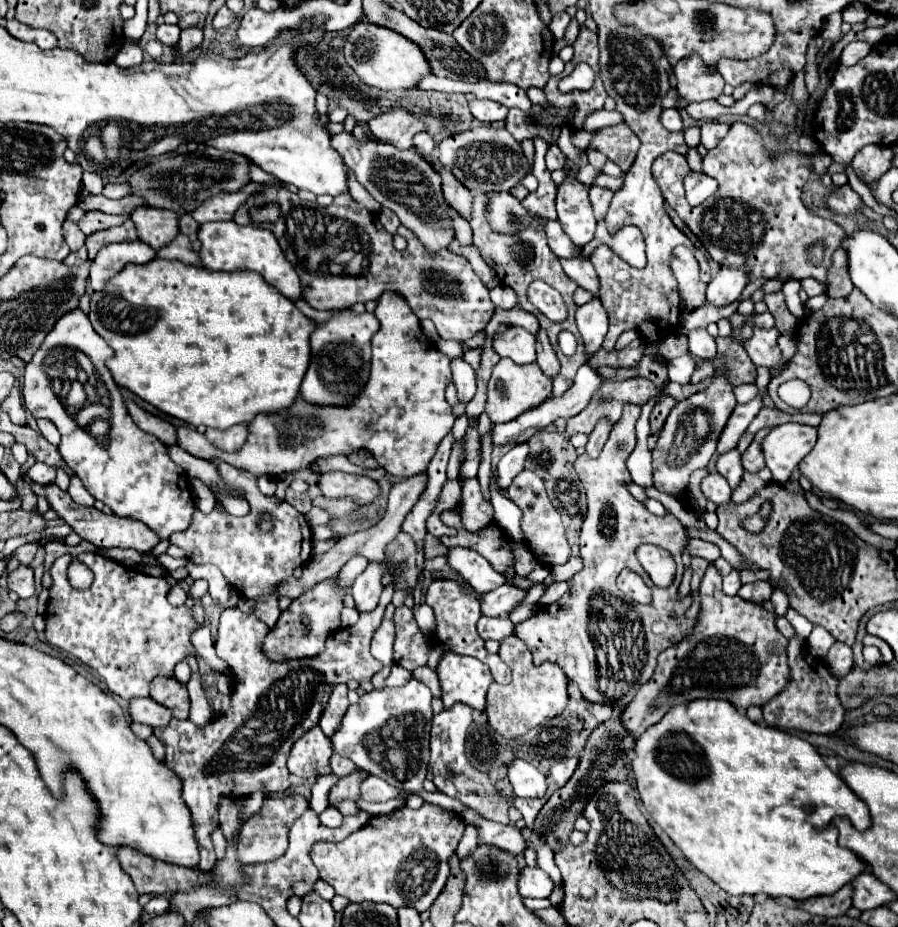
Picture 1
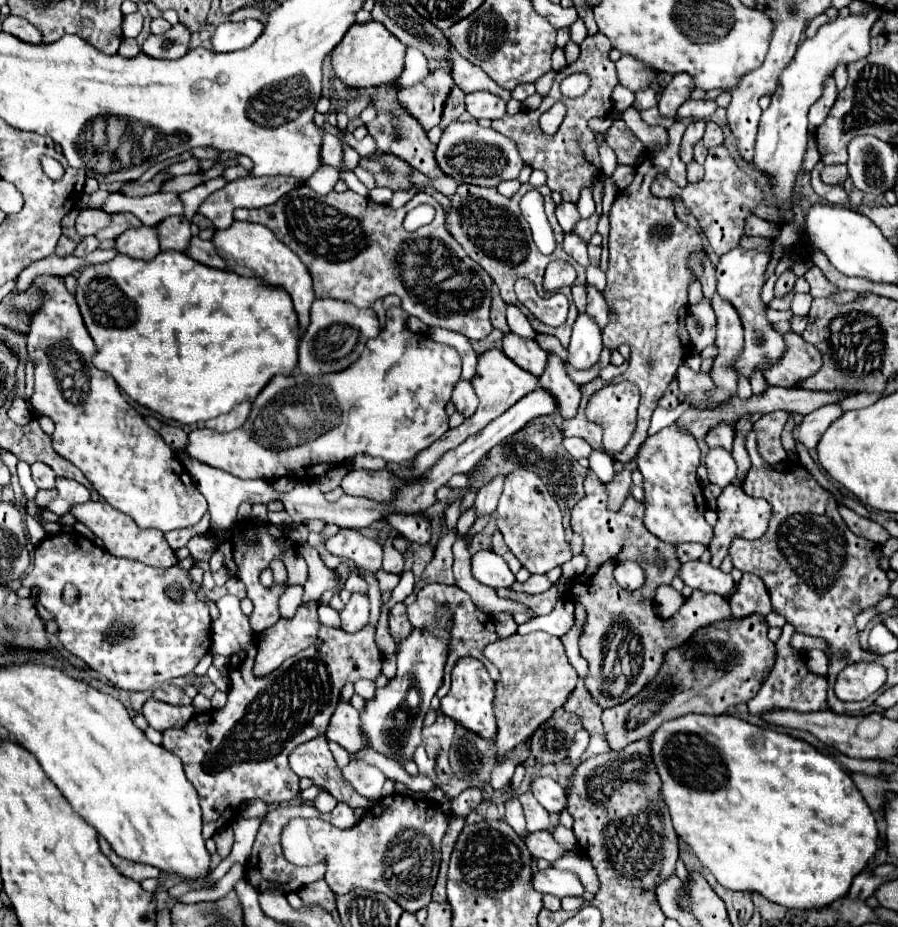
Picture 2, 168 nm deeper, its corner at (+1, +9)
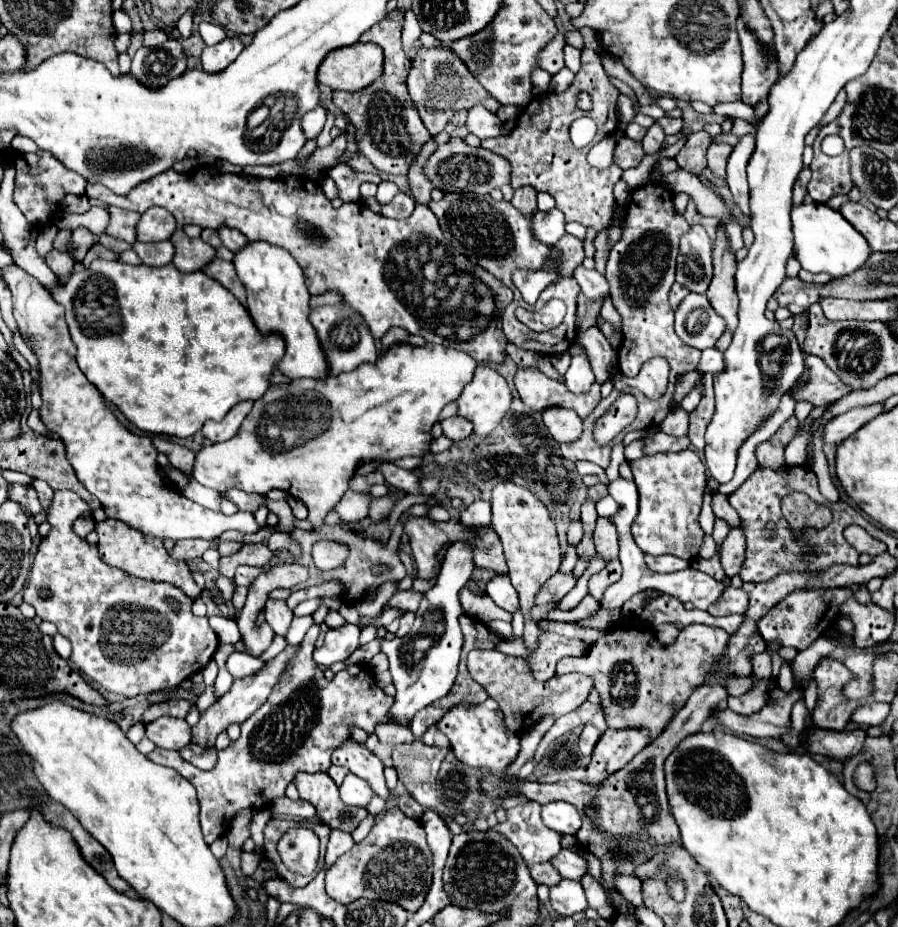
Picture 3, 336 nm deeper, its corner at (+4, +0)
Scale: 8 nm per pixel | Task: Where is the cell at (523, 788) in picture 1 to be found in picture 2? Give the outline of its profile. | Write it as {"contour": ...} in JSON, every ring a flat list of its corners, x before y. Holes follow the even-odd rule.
{"contour":[[549,776,533,778,531,780,531,792,543,804,543,808,547,808,551,814,559,814,565,808,565,802,567,802,565,788]]}

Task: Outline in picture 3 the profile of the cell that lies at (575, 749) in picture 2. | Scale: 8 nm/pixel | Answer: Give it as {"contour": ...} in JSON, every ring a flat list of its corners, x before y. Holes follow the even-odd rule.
{"contour":[[586,725,586,727,584,727,584,731,582,731,582,735,580,735,580,741,578,741,580,753,582,753,584,757,590,757,590,755,592,755,592,749,594,749,594,745,598,743,600,735,602,735,602,733,600,733,596,727,592,727,592,725]]}

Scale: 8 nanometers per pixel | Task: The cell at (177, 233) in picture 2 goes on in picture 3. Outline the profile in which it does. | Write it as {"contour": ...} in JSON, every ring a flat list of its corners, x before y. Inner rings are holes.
{"contour":[[176,231,172,235,172,243,176,245,176,257,174,257,174,265,182,271,182,273,194,273,194,271,202,271,214,257,216,257,216,249,210,247,206,241,202,239,190,239,184,231]]}

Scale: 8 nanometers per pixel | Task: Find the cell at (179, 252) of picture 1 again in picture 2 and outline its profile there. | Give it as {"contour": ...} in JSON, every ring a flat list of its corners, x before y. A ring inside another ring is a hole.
{"contour":[[197,236,191,238,185,254,191,256,193,260,205,264,205,266,211,266,211,268,221,268,221,270,227,268,225,262,223,262,223,258,215,252,215,246,211,242,205,242,205,240,197,238]]}

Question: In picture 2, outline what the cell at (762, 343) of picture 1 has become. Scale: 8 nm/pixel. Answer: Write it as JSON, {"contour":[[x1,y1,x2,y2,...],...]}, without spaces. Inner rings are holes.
{"contour":[[787,332,783,334,785,350,783,356,771,364,771,368,763,370,763,376,769,384,793,388,799,380,813,376,821,368,819,350,807,344,799,334]]}

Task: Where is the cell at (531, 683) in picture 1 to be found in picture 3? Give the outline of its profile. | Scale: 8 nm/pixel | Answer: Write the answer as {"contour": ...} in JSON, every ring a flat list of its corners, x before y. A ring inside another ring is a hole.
{"contour":[[472,651,468,655,468,673,472,675,472,679,478,685,482,685,486,689,488,697,498,701,508,729,512,729,520,735,524,731,528,731,544,715,560,717,560,715,574,711,588,699,590,691,594,689,592,677,586,677,580,673,560,675,560,677,552,677,546,683,538,683,538,681,534,681,534,677,528,669,528,661,518,659,518,657,508,657,500,651]]}

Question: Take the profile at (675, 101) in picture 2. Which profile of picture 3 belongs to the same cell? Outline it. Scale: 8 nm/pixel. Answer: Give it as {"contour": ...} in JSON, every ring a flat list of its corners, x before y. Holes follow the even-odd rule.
{"contour":[[654,123,654,125,648,129,648,133,646,133,644,141,642,141,644,153,646,153,646,155,656,155,656,153,662,149,662,145,664,145,664,131,662,131,662,127,660,127,658,123]]}

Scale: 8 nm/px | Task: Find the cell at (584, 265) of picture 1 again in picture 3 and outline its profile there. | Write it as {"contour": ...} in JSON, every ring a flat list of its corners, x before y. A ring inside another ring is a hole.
{"contour":[[590,327,586,333,582,333,578,343,588,353,596,383,604,385,610,379,610,373,616,365,616,351,612,349,612,345,608,343,608,339,602,335,598,327]]}

